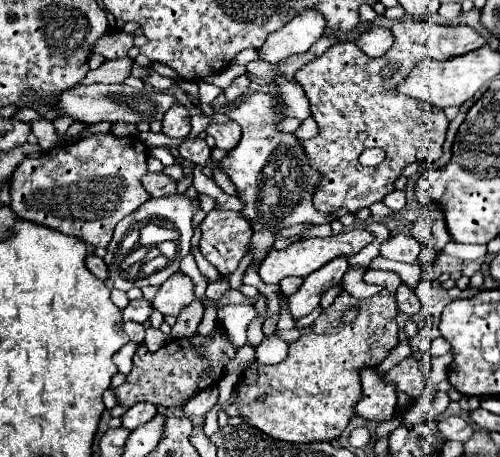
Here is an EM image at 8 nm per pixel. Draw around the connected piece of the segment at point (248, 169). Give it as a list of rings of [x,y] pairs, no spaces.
[[[259,91],[247,95],[239,105],[229,107],[225,115],[229,115],[233,121],[237,121],[243,127],[243,137],[239,145],[233,151],[229,151],[219,163],[219,169],[231,179],[231,183],[237,189],[237,197],[243,201],[241,215],[251,223],[253,229],[251,245],[247,249],[251,255],[251,263],[245,271],[243,283],[255,285],[269,299],[267,313],[255,317],[247,330],[247,342],[254,347],[258,347],[264,339],[262,332],[264,321],[279,311],[279,301],[275,295],[277,287],[265,285],[259,277],[259,265],[273,247],[277,233],[297,223],[329,223],[329,215],[313,207],[313,193],[319,187],[323,175],[317,169],[313,169],[301,141],[293,133],[283,133],[277,129],[277,125],[281,123],[277,105],[279,103],[275,95]]]

